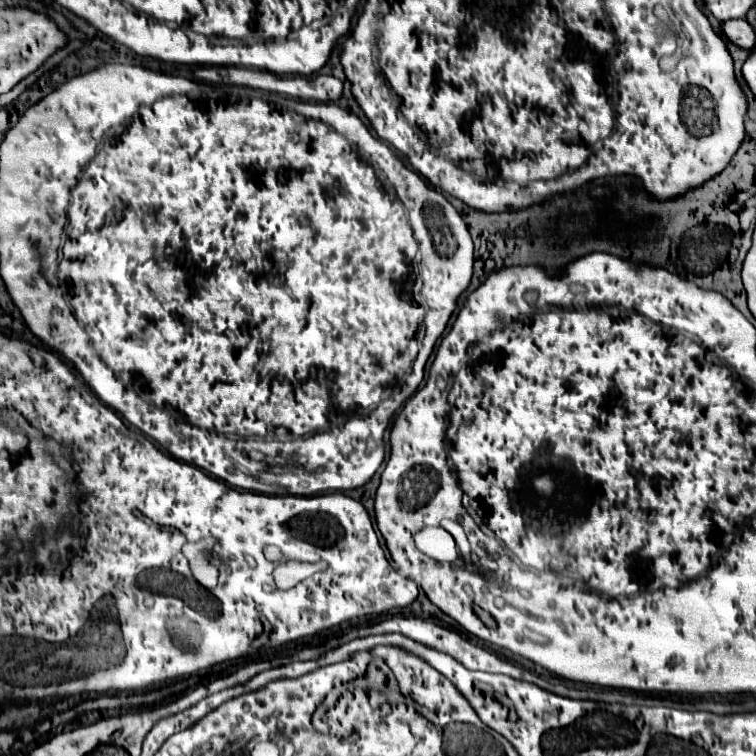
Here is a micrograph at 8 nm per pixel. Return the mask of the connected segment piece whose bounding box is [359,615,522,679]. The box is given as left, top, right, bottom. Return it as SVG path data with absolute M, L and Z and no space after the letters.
M399 615L385 619L381 621L381 623L375 623L375 625L367 625L367 627L363 627L363 629L359 629L359 631L363 631L361 637L379 635L379 633L401 633L401 635L405 635L405 637L411 637L411 639L417 641L417 643L423 643L423 645L427 645L427 647L433 647L433 649L437 649L437 651L443 651L443 653L451 655L453 659L457 659L459 663L463 663L467 669L505 674L515 679L522 679L522 667L518 664L512 663L495 652L491 652L481 645L475 644L470 638L466 638L463 635L461 636L456 629L445 628L435 624L431 619L422 619L414 615L410 615L409 617Z

